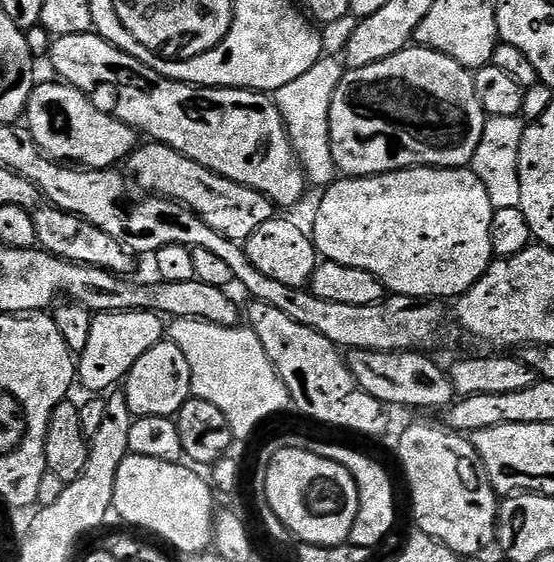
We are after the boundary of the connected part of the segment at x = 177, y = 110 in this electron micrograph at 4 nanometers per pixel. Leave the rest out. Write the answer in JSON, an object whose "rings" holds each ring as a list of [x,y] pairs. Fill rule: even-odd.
{"rings":[[[93,31],[82,35],[66,35],[51,42],[50,60],[57,78],[65,85],[82,90],[103,113],[125,121],[141,134],[149,133],[153,142],[169,145],[185,153],[200,165],[213,169],[226,179],[234,179],[246,187],[266,194],[273,206],[296,205],[304,197],[306,174],[303,161],[298,159],[292,136],[284,125],[275,100],[259,89],[226,89],[215,85],[191,85],[176,81],[154,71],[134,55],[110,44],[105,37]]]}

